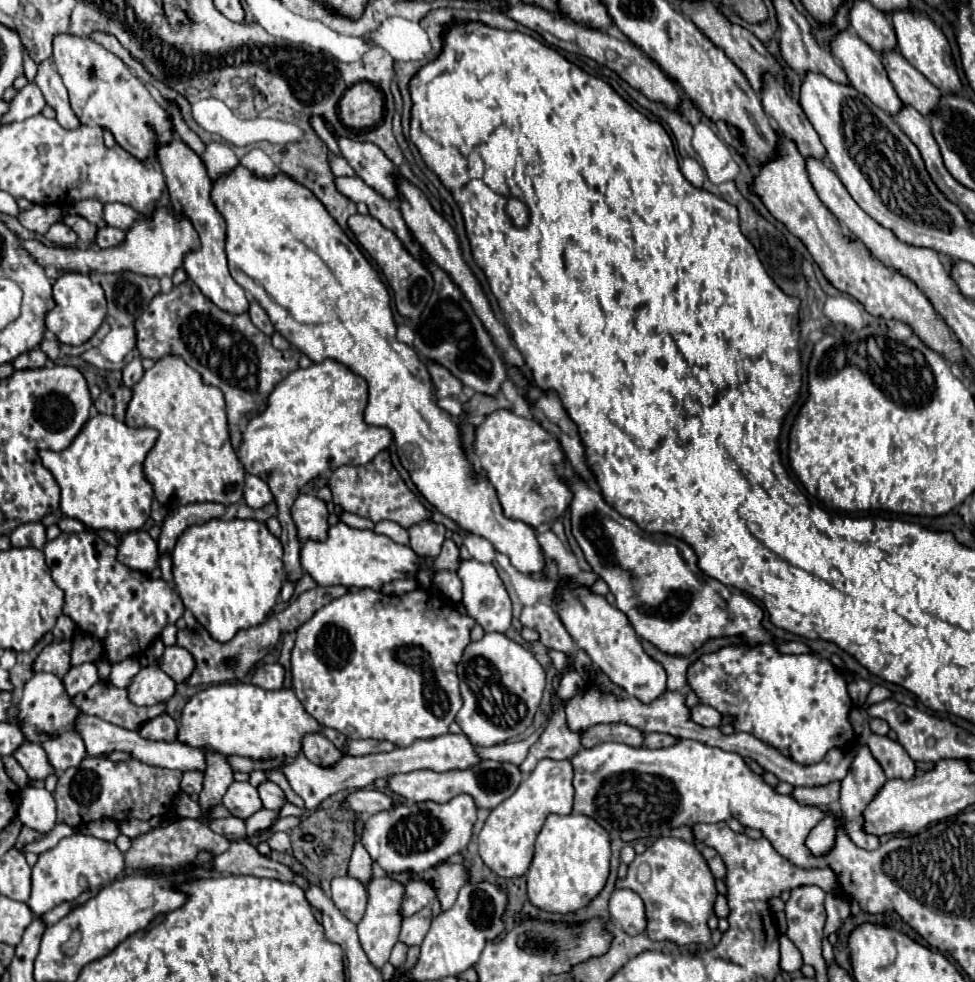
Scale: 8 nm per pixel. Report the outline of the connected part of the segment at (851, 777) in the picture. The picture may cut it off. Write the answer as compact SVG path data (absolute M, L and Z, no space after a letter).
M859 745L857 753L853 755L851 767L845 775L845 779L841 781L841 813L843 817L851 817L851 825L847 825L847 835L858 847L873 851L880 846L880 839L877 836L869 835L863 832L863 816L862 812L867 806L867 801L871 801L871 797L875 797L875 793L885 785L887 777L881 769L881 765L877 763L877 759L871 755L867 745Z

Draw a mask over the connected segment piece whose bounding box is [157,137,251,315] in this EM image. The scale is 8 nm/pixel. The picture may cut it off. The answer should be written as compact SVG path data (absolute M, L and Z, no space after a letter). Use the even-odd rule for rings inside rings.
M175 137L173 143L157 149L157 161L161 163L173 209L185 213L191 219L193 227L197 229L197 233L201 237L201 249L189 253L185 257L185 261L183 261L183 267L185 267L189 279L195 281L195 285L199 285L201 293L207 299L211 299L219 309L223 309L223 311L227 311L231 315L247 313L251 301L247 299L245 291L235 283L235 279L229 273L227 257L225 257L223 215L219 213L219 209L215 209L215 203L211 201L211 185L213 185L213 181L207 175L207 169L203 165L203 161L179 137Z

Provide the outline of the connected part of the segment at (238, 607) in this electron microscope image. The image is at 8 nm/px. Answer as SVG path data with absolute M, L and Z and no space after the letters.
M215 519L207 521L205 525L191 525L181 533L181 537L175 543L175 549L171 551L175 589L185 609L189 609L195 615L197 623L201 623L215 641L225 643L231 641L237 631L261 625L267 613L275 607L283 585L281 557L283 557L281 541L269 533L265 523L251 519L249 521Z

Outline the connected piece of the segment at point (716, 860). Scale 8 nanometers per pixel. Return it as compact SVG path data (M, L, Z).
M701 847L701 853L703 853L703 857L705 857L705 861L707 861L709 869L711 869L711 873L713 873L715 877L723 879L723 877L725 877L725 865L723 865L721 857L715 853L715 849L711 849L711 847Z

